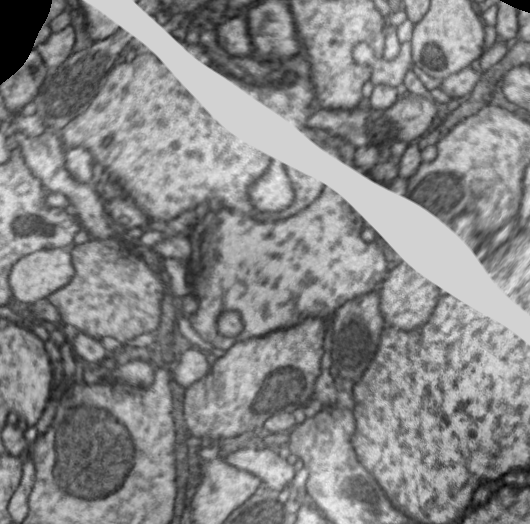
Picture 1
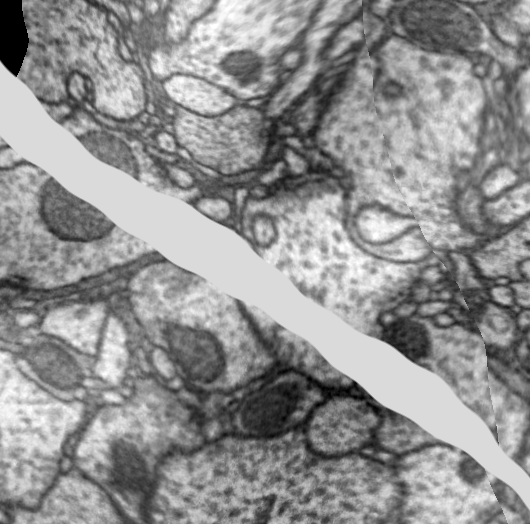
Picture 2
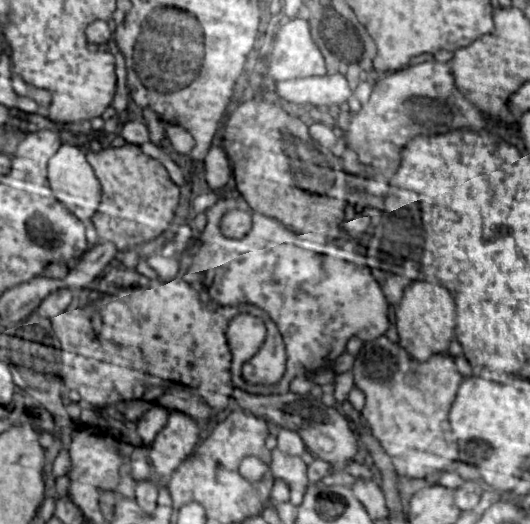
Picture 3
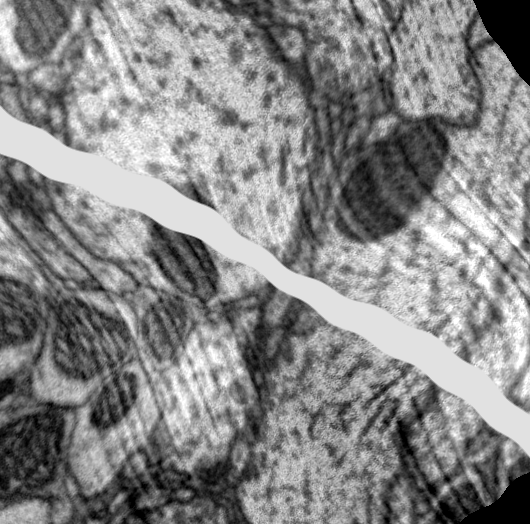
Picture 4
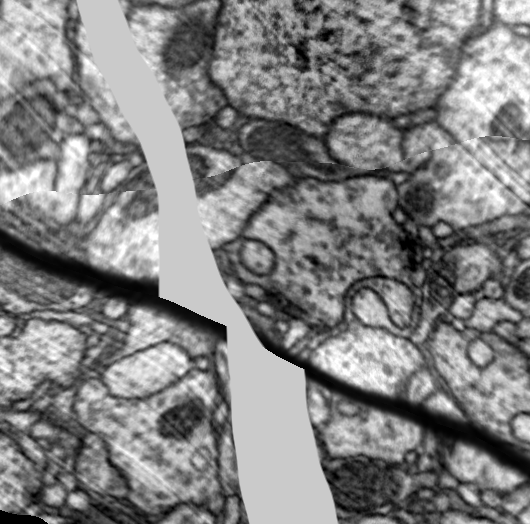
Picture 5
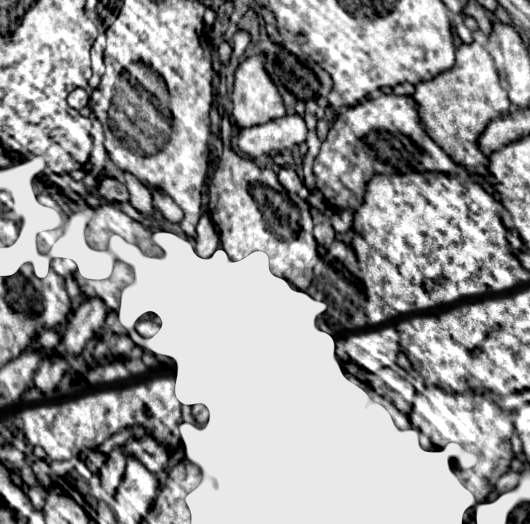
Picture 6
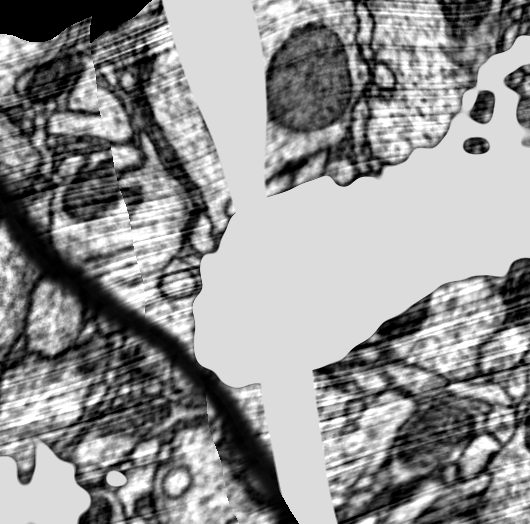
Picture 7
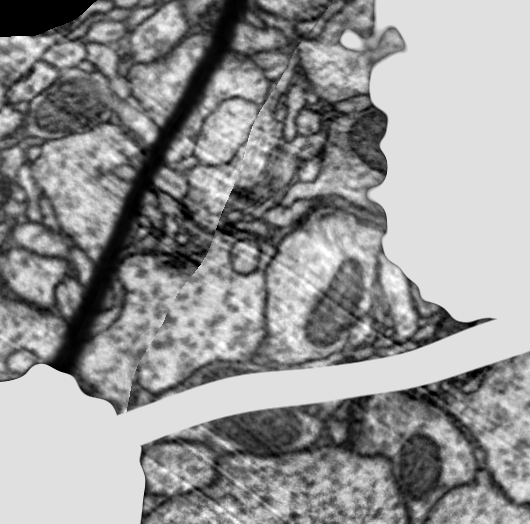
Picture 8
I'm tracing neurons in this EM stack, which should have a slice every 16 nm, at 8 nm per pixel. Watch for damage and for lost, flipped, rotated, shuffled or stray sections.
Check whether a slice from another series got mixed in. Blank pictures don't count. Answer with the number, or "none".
4

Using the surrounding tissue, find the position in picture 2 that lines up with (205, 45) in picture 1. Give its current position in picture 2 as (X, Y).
(484, 159)

